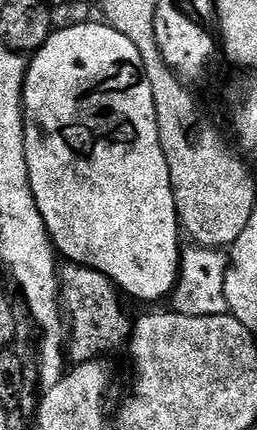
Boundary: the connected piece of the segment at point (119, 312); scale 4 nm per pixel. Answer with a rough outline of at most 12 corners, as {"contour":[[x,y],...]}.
{"contour":[[67,263],[60,303],[75,365],[125,349],[132,316],[104,274]]}

